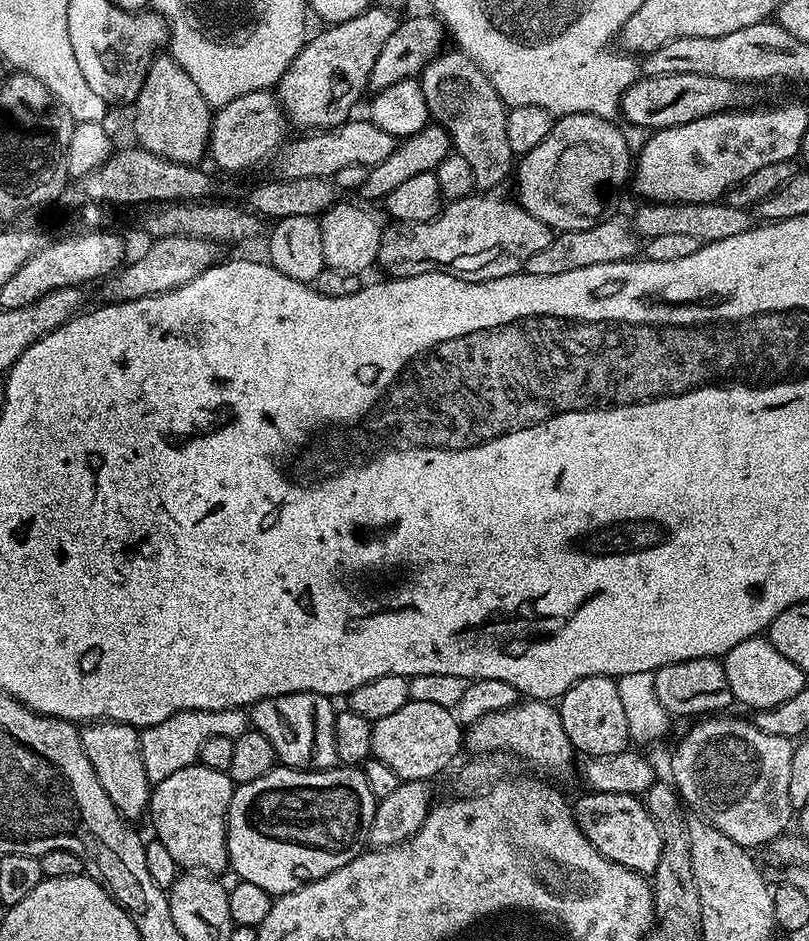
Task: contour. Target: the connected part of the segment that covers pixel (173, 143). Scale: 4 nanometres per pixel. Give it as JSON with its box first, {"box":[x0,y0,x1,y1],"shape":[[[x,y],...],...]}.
{"box":[132,54,213,165],"shape":[[[160,54],[148,67],[146,78],[142,82],[142,90],[136,96],[134,109],[136,117],[132,120],[132,128],[136,131],[135,143],[145,148],[150,154],[158,154],[175,164],[199,165],[200,159],[208,152],[208,136],[212,132],[213,109],[202,98],[202,90],[194,86],[190,74],[178,66],[178,62],[172,59],[171,55]]]}

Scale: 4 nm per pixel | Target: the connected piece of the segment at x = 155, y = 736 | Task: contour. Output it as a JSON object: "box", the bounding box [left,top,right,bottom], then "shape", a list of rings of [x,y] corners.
{"box":[140,709,250,785],"shape":[[[245,709],[230,710],[186,710],[166,718],[166,722],[158,722],[158,726],[145,728],[140,732],[140,749],[142,762],[146,766],[146,778],[153,785],[162,782],[162,778],[170,778],[177,770],[197,763],[202,746],[210,738],[230,738],[236,740],[243,732],[249,731],[250,716]]]}

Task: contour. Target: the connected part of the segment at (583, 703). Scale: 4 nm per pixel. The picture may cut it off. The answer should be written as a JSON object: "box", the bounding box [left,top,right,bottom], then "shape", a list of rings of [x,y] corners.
{"box":[558,676,630,757],"shape":[[[611,676],[582,678],[564,695],[559,697],[558,707],[562,718],[562,727],[570,734],[570,742],[577,753],[585,752],[585,757],[613,756],[627,752],[630,737],[627,730],[625,708],[618,695],[616,680]]]}

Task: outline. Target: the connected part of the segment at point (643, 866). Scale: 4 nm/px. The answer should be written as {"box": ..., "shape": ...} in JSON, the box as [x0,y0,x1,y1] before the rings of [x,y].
{"box":[574,791,662,874],"shape":[[[585,791],[585,796],[574,800],[576,824],[586,834],[586,838],[606,858],[618,862],[618,866],[626,866],[635,872],[651,874],[658,866],[658,858],[662,858],[662,834],[658,834],[658,826],[654,818],[646,810],[643,799],[630,794],[606,794],[605,792]]]}

